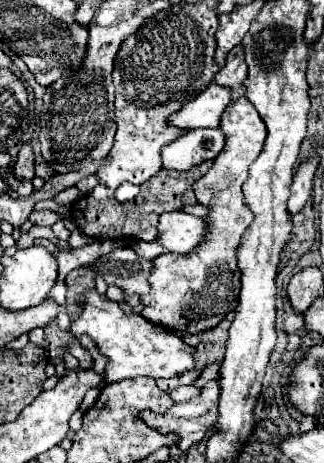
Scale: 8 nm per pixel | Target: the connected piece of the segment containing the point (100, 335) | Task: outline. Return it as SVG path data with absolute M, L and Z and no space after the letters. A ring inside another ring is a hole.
M96 288L86 290L82 300L82 312L80 316L70 324L70 334L80 338L82 334L88 334L94 344L98 346L100 354L108 358L106 364L106 380L98 386L98 390L104 388L104 384L136 378L136 376L150 376L150 378L174 378L184 370L190 370L194 366L192 354L194 348L184 344L182 338L176 334L168 334L162 328L150 324L140 314L130 312L126 314L120 304L108 300L104 294L98 294Z

